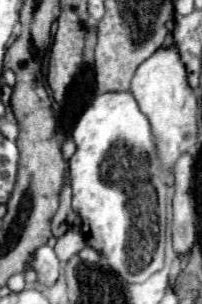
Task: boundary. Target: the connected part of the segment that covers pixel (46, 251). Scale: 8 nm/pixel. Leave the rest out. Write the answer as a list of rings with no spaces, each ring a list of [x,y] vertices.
[[[43,245],[35,251],[33,269],[37,271],[37,281],[45,287],[51,287],[61,275],[61,261],[57,259],[55,251],[49,245]]]

